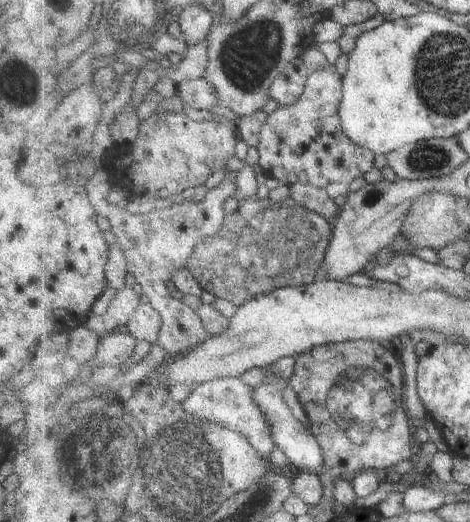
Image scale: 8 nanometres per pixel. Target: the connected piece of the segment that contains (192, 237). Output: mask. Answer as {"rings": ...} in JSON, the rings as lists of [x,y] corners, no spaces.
{"rings":[[[246,165],[237,174],[235,180],[224,178],[217,187],[208,191],[202,202],[193,203],[186,200],[181,204],[166,202],[163,210],[154,210],[150,214],[140,214],[140,216],[134,216],[122,210],[122,207],[109,203],[109,185],[100,174],[82,180],[85,182],[97,213],[102,216],[105,224],[113,232],[117,244],[124,250],[128,261],[128,272],[141,285],[150,304],[162,316],[163,325],[159,332],[158,345],[167,352],[167,357],[180,357],[210,340],[212,335],[206,330],[197,310],[184,302],[184,299],[174,298],[168,294],[166,282],[173,280],[173,274],[177,270],[188,266],[190,257],[195,253],[198,245],[208,237],[216,236],[222,230],[227,215],[224,211],[224,202],[228,198],[234,197],[241,201],[245,198],[256,197],[259,183],[252,165]]]}

